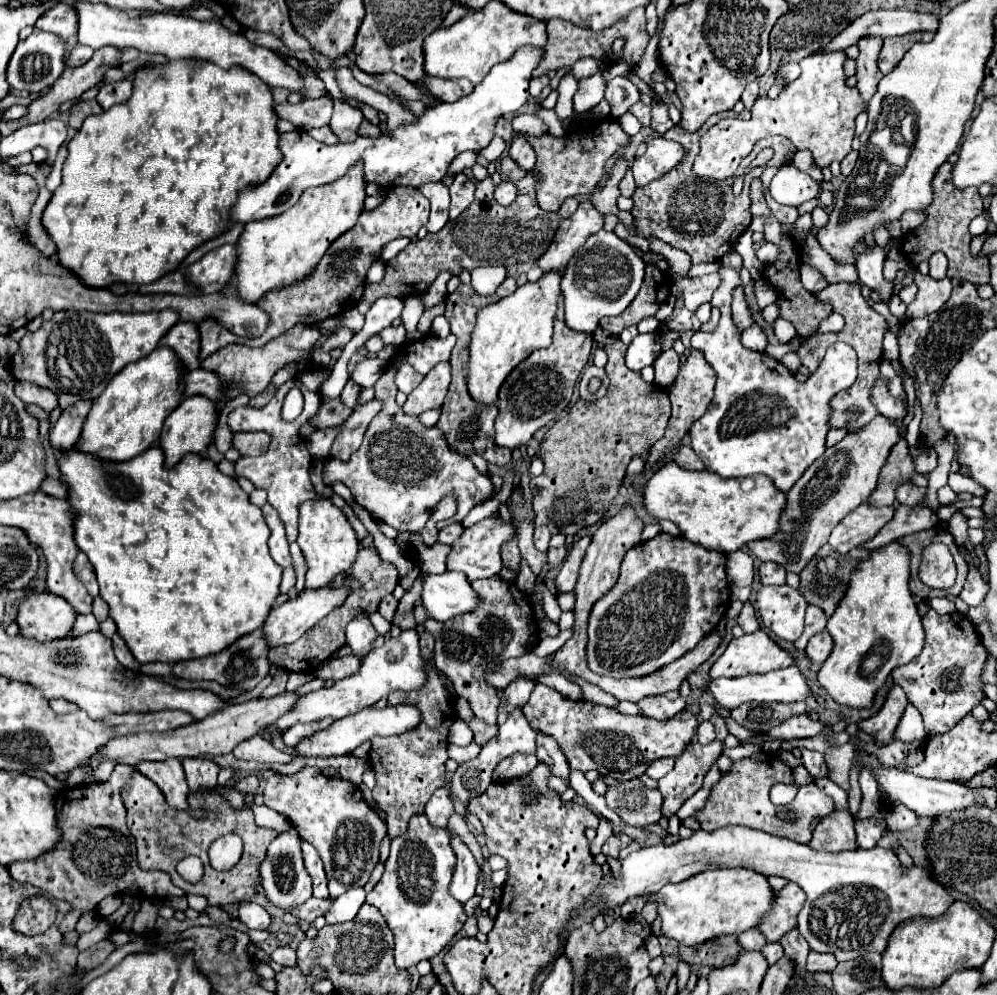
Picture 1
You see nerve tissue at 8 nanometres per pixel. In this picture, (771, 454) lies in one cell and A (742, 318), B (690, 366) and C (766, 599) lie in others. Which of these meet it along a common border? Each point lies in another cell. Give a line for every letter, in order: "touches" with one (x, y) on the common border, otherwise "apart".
A: touches (731, 310)
B: touches (713, 387)
C: apart

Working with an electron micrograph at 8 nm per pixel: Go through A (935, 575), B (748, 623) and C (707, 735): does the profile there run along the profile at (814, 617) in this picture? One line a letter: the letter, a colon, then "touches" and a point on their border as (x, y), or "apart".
A: apart
B: apart
C: apart

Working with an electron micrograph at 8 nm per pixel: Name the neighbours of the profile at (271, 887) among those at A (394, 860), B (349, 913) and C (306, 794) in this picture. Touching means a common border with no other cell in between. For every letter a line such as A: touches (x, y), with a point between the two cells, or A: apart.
A: apart
B: apart
C: touches (297, 832)

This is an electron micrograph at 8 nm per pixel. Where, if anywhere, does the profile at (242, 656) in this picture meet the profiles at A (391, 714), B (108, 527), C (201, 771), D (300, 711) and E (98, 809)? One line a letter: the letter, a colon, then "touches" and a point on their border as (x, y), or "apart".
A: apart
B: touches (218, 652)
C: apart
D: apart
E: apart

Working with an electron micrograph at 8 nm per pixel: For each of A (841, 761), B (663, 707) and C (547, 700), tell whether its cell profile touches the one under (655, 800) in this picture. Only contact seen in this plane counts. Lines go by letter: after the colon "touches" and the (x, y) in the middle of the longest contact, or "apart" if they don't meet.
A: apart
B: apart
C: touches (629, 779)

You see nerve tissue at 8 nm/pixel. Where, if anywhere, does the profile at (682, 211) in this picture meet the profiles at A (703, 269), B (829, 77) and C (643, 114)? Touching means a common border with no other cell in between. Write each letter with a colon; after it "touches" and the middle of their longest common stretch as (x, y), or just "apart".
A: touches (705, 262)
B: touches (699, 146)
C: apart

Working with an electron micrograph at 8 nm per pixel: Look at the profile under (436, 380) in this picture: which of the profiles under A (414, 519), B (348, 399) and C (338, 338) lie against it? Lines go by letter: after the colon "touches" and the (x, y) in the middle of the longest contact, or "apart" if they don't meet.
A: touches (408, 413)
B: apart
C: apart

